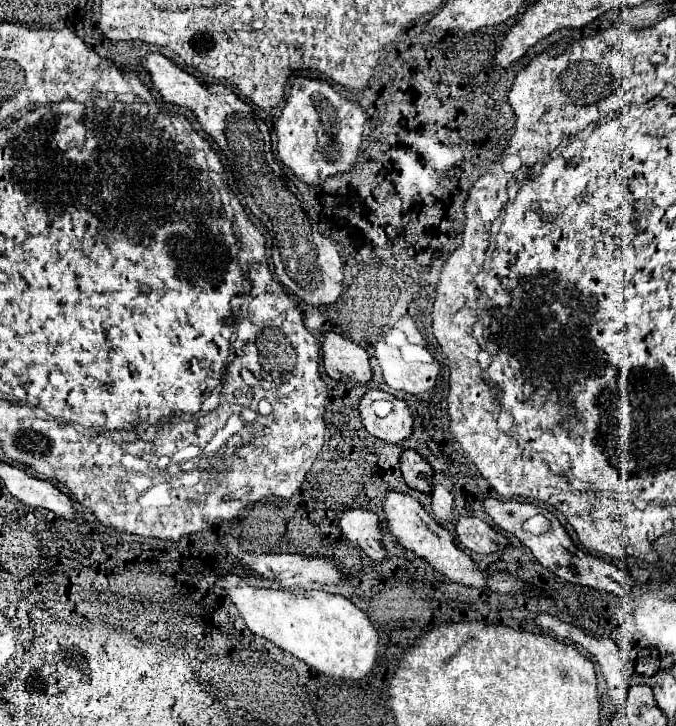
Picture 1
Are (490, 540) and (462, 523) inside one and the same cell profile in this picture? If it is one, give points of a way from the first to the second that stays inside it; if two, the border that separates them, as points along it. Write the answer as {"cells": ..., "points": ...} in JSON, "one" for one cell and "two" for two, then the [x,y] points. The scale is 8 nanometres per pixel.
{"cells":"one","points":[[483,529]]}

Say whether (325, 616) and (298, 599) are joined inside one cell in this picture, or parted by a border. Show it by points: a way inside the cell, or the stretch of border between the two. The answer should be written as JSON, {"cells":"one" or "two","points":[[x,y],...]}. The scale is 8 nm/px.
{"cells":"one","points":[[312,613]]}

